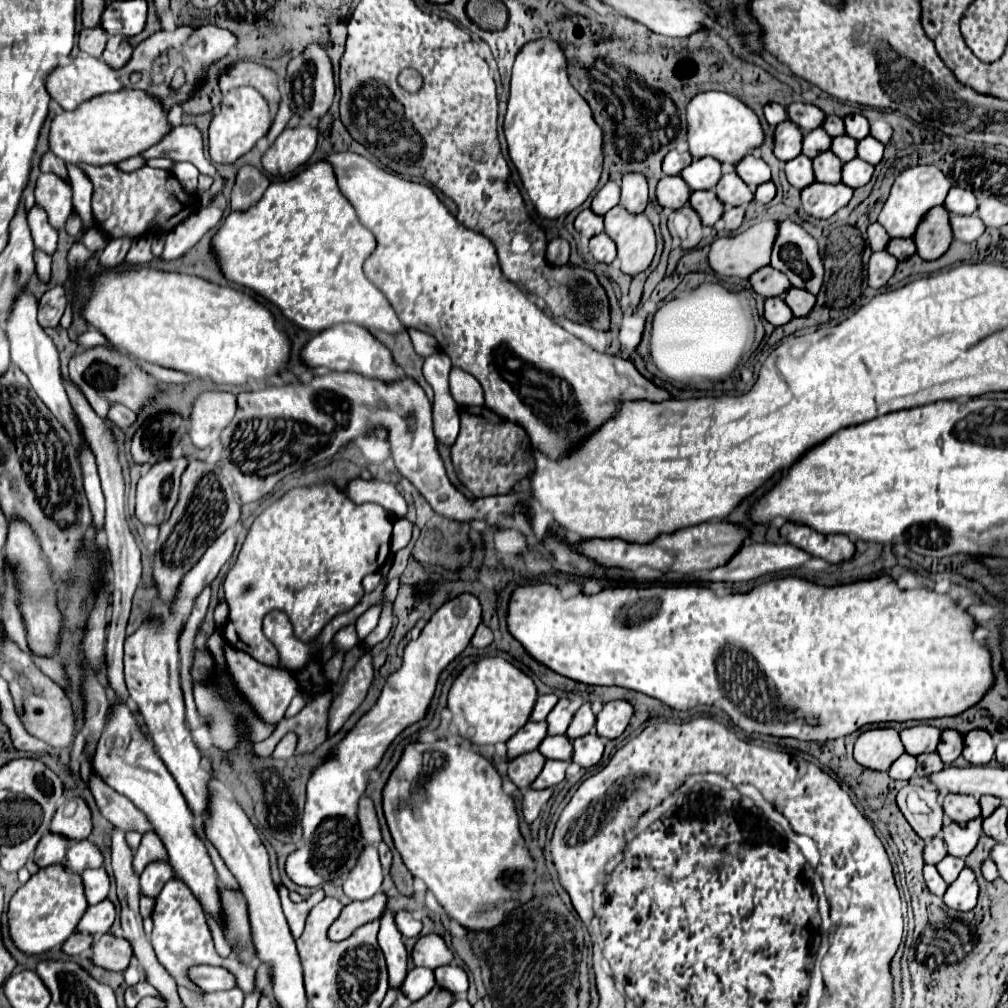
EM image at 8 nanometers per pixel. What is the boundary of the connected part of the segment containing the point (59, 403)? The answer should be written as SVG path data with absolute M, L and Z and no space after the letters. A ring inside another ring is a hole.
M27 288L15 296L15 304L7 312L5 322L7 322L5 324L7 338L11 342L11 362L27 374L31 386L35 388L39 398L47 404L47 408L51 408L51 412L55 412L55 416L59 416L59 420L63 420L63 424L67 424L67 430L73 436L73 444L75 444L75 448L79 448L81 436L77 432L77 426L73 420L73 408L71 408L71 402L67 398L67 392L65 392L63 380L61 380L59 352L57 352L57 346L53 344L53 340L39 326L39 322L37 322L37 298Z

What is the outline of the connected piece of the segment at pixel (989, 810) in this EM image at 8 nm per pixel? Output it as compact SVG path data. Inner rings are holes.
M981 796L981 810L983 810L983 818L987 818L987 816L991 816L993 814L993 810L1001 804L1001 800L999 798L995 798L995 796Z

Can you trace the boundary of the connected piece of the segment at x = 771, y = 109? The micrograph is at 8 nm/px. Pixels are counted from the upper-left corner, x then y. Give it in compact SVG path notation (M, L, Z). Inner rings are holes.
M767 104L765 106L765 118L767 118L767 122L769 124L773 124L773 126L777 126L777 124L781 124L783 120L787 120L787 108L785 106L781 106L781 104Z

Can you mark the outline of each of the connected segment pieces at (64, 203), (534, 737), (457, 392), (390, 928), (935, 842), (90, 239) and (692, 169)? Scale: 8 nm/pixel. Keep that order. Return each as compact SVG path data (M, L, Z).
M53 172L39 176L35 186L35 202L45 208L45 212L49 214L49 224L53 228L63 228L67 218L71 216L71 196L71 184L65 178L55 176Z
M527 722L509 742L509 758L521 756L525 752L533 752L537 750L537 746L543 742L543 738L547 736L547 722Z
M453 368L449 374L451 396L459 406L483 406L481 384L461 368Z
M391 910L381 914L381 928L379 928L379 946L385 954L387 968L389 968L389 986L401 990L403 978L407 974L407 948L403 942L403 934L395 924L395 916Z
M935 836L931 842L927 842L927 846L925 846L927 864L937 864L945 856L947 856L947 846L945 846L945 840L941 836Z
M91 228L85 236L83 236L83 242L85 242L85 246L91 250L91 252L97 252L97 250L103 250L107 244L109 244L109 236L107 234L103 234L99 228Z
M709 156L693 160L693 164L681 172L681 178L691 190L711 190L721 180L721 162Z

